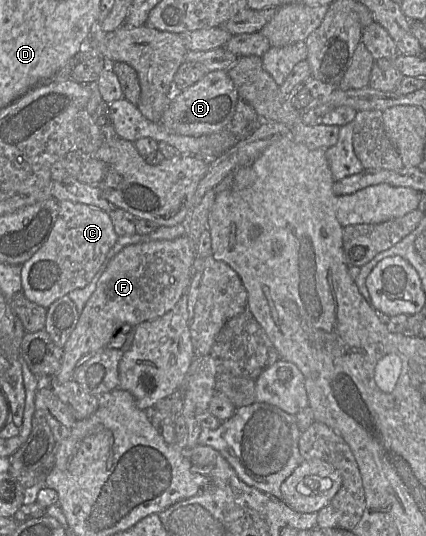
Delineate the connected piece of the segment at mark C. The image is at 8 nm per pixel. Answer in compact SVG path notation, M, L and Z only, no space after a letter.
M61 200L54 226L43 245L22 265L22 291L37 305L48 307L74 289L85 287L103 264L118 235L109 213L87 204Z

